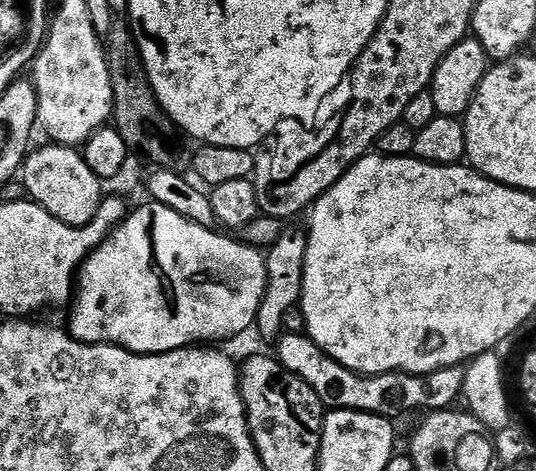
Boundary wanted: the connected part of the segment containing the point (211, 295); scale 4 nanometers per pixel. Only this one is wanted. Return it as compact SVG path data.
M145 201L142 207L135 206L128 215L106 238L101 245L91 251L79 268L75 279L75 298L72 300L73 316L69 319L67 330L80 343L112 343L116 346L133 351L136 355L158 355L168 351L178 351L184 347L194 345L213 345L216 339L229 339L232 335L241 335L245 330L252 328L257 321L259 305L265 296L267 285L267 269L265 255L252 243L246 243L237 237L228 234L216 235L213 227L204 227L179 213L175 209L167 209L167 205Z

